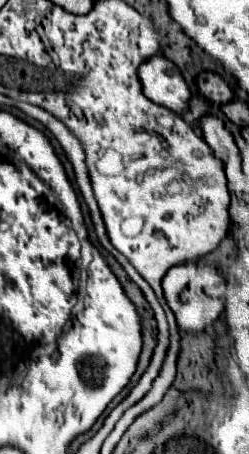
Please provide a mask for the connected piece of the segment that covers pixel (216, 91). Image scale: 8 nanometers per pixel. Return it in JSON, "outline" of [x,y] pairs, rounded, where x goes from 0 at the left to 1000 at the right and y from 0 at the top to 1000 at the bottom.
{"outline":[[[807,159],[791,167],[791,194],[799,203],[880,229],[904,229],[920,220],[936,220],[936,198],[920,194],[920,185],[863,159]]]}

